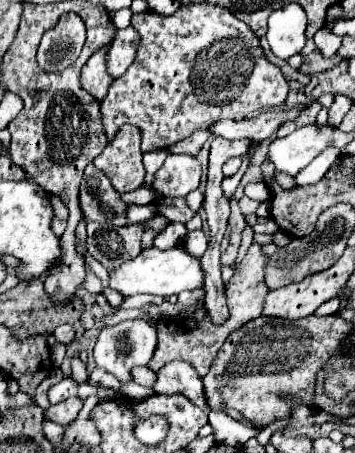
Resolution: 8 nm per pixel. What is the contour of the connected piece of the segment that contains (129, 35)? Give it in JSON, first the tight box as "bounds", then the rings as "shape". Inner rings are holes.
{"bounds":[106,26,138,78],"shape":[[[132,26],[116,32],[106,52],[106,70],[112,78],[120,78],[128,70],[128,66],[134,62],[136,48],[138,48],[138,32]]]}

